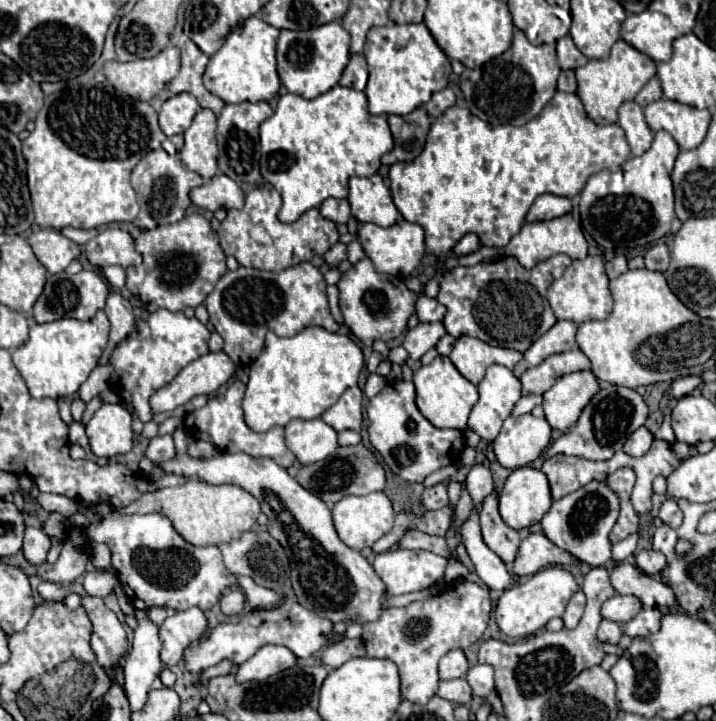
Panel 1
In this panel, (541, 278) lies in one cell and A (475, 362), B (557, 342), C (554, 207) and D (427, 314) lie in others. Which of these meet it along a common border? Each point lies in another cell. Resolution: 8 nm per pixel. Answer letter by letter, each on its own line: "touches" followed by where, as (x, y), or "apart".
A: touches (490, 344)
B: touches (540, 336)
C: apart
D: touches (443, 306)

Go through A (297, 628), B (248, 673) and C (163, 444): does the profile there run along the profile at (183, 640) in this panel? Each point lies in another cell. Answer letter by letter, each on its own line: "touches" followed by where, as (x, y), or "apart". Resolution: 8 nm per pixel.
A: touches (194, 642)
B: apart
C: apart

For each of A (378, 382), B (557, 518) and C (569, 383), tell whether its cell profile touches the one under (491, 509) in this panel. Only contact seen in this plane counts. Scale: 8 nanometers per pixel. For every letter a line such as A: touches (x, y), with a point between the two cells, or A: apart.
A: apart
B: apart
C: apart

